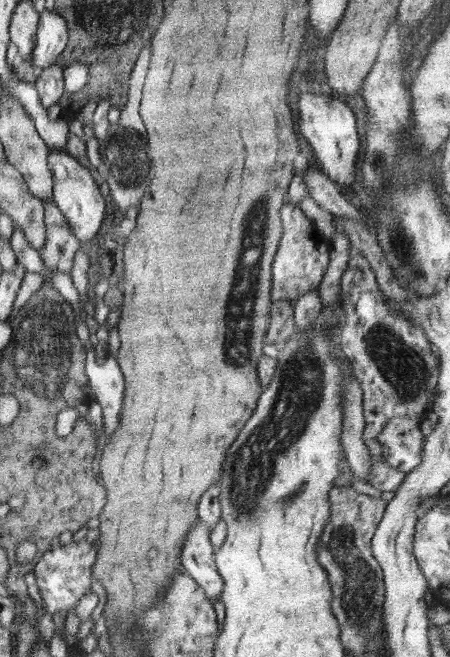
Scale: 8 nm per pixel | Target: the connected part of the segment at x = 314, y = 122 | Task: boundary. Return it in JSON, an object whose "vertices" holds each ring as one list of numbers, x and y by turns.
{"vertices":[[302,91,300,102,300,132,316,154,316,160,324,174,328,175,340,188,350,186,356,178,358,152,360,152,361,138,356,128,355,116,352,109,342,104,337,97,328,98,316,92]]}

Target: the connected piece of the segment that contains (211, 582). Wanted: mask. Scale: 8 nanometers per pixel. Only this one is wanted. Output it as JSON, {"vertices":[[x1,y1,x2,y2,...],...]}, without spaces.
{"vertices":[[201,518,195,520,194,530,184,540,182,548,182,566,206,593,210,603,214,603,222,594,224,587,222,578,216,570,214,548,210,540,210,528]]}

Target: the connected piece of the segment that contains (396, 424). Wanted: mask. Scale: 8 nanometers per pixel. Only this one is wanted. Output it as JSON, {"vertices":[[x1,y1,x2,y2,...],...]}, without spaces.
{"vertices":[[431,411,418,412,416,416,397,416,386,424,379,441,383,458,392,468,409,473,421,463,425,436,420,431,420,422]]}

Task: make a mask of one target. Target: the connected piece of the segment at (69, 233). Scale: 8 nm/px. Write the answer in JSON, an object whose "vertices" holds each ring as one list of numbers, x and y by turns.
{"vertices":[[45,202,43,206,46,210,47,231,44,246,39,252,40,258,49,270,70,272,74,264,74,254,81,242,55,203]]}

